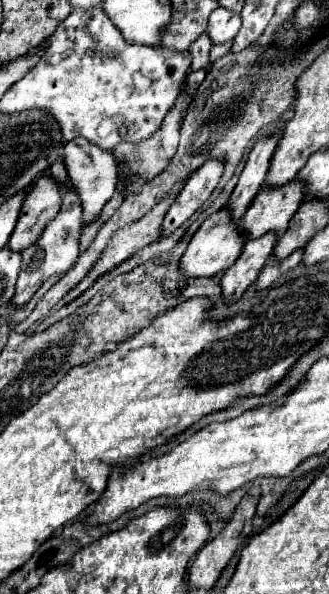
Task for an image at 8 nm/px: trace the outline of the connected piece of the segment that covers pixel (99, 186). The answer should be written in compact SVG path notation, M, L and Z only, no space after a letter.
M72 140L64 146L62 160L66 164L68 172L68 184L70 188L80 196L80 206L82 206L82 226L92 224L104 204L112 198L116 180L118 180L118 162L114 160L112 152L104 152L102 148L96 148L94 144L88 144L88 140Z

